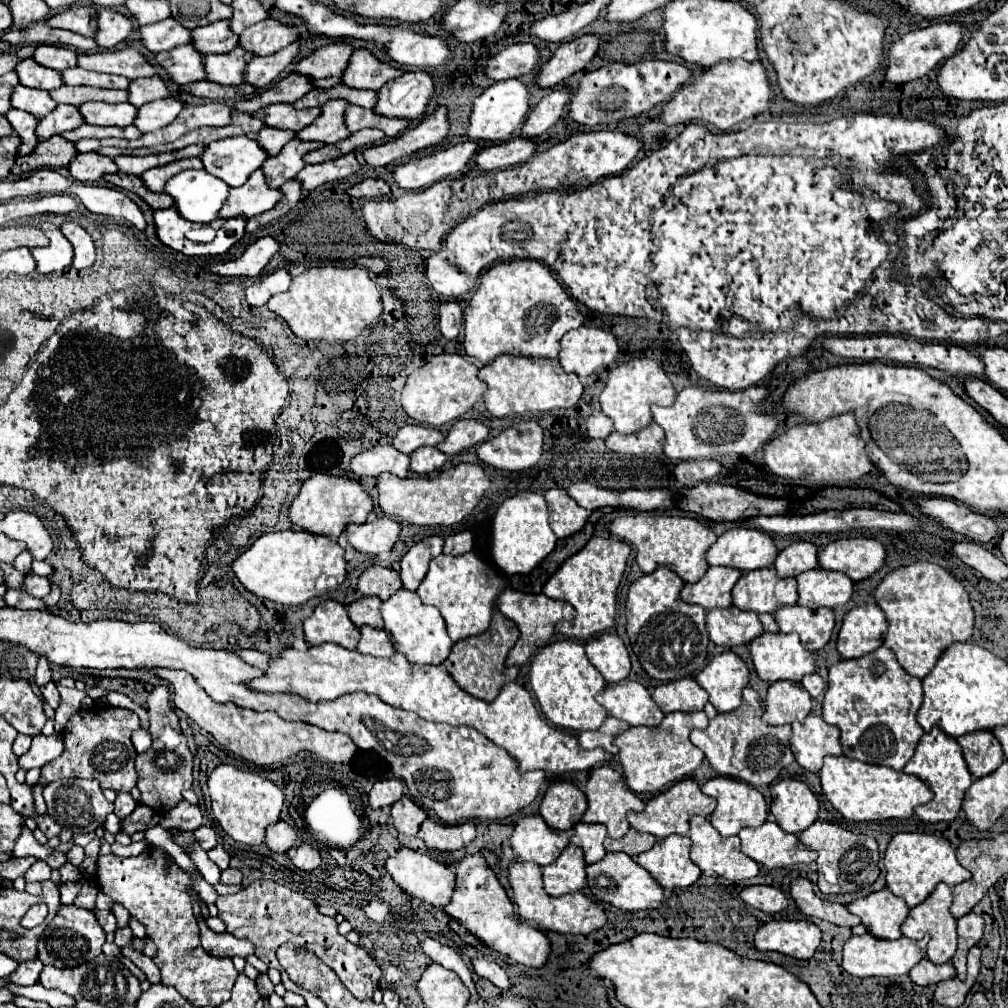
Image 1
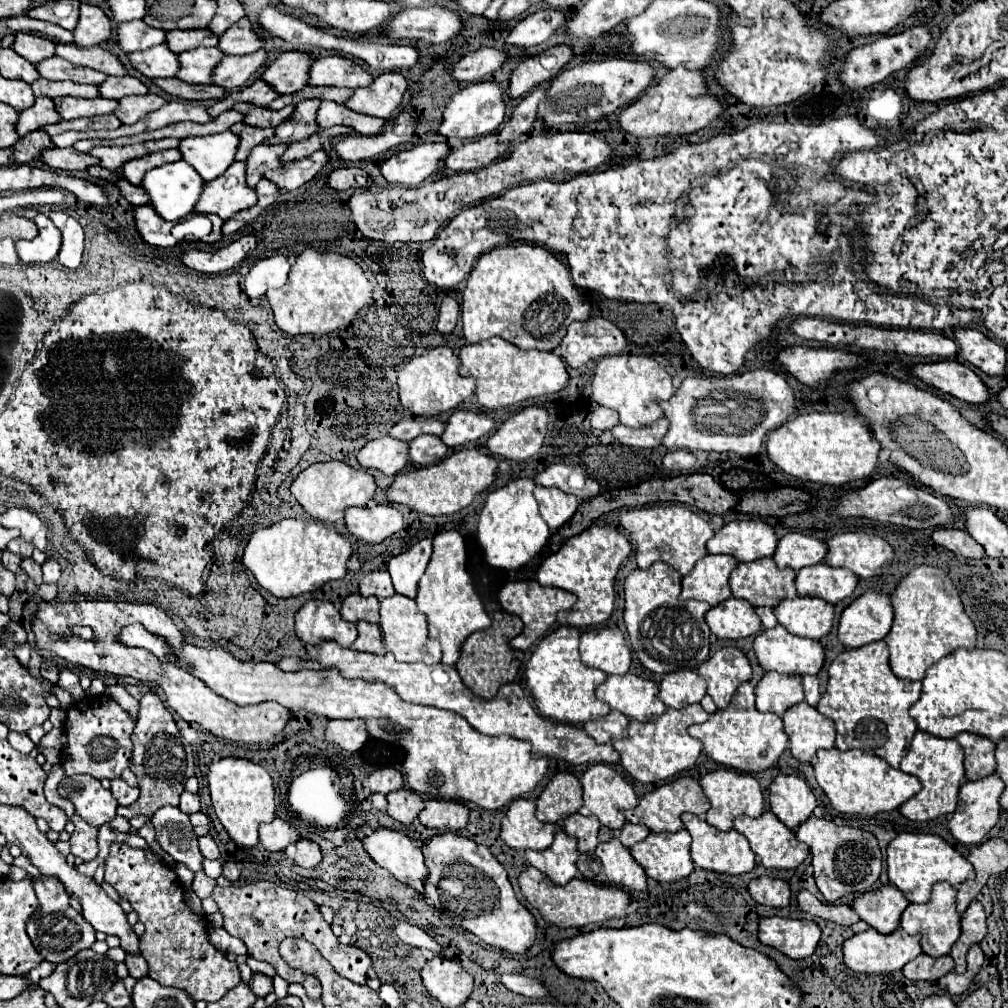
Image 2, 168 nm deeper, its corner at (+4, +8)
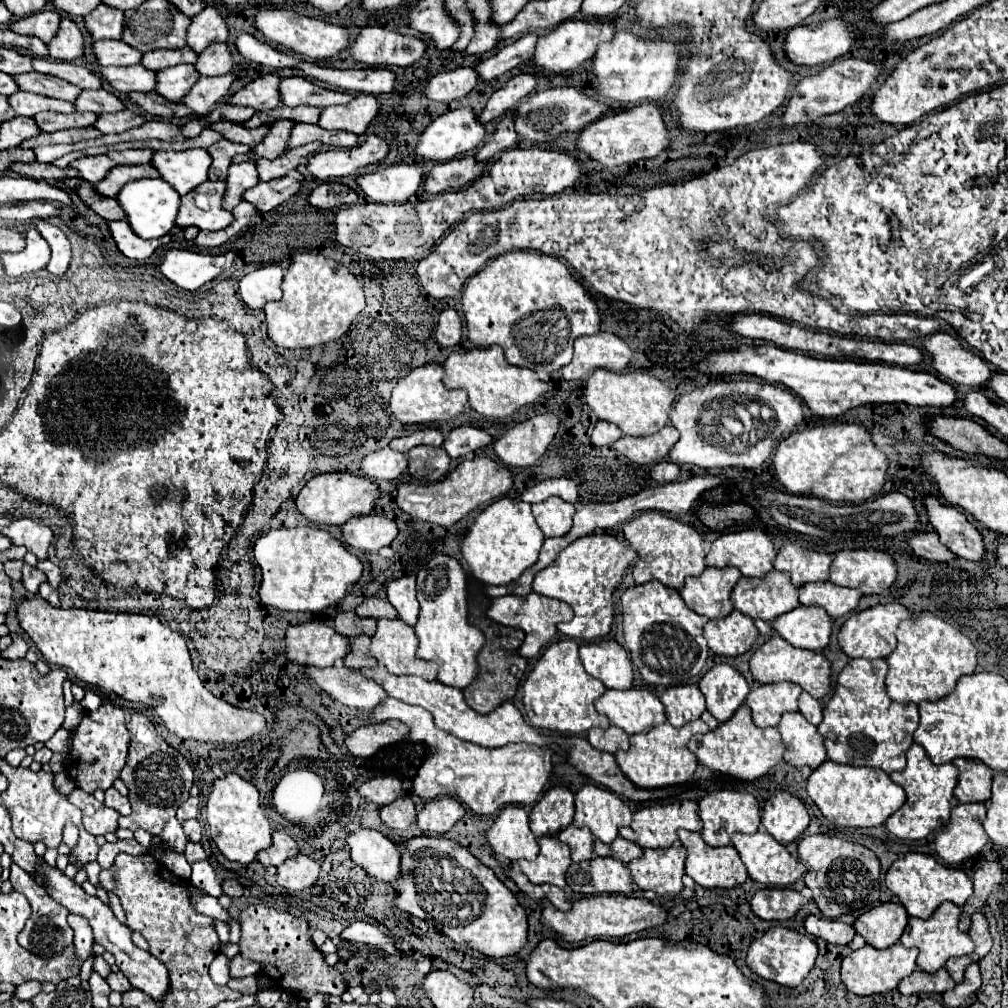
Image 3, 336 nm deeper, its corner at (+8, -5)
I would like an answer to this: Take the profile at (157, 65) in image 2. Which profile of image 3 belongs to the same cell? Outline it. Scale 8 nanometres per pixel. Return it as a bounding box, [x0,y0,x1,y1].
[100,64,156,94]

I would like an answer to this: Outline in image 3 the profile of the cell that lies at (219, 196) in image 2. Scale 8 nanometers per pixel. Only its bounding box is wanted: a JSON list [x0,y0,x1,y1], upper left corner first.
[176,182,232,230]

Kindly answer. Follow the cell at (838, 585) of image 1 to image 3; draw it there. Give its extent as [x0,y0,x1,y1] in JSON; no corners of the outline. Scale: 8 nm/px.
[798,582,862,618]

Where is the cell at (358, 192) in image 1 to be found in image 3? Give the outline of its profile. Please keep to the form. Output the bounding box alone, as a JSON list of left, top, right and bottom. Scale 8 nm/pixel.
[308,182,358,210]

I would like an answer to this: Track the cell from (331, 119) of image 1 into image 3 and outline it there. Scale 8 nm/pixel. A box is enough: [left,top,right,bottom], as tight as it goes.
[234,120,294,164]

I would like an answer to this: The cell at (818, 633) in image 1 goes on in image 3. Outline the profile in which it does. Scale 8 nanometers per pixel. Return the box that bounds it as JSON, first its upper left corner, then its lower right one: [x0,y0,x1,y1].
[774,606,832,650]

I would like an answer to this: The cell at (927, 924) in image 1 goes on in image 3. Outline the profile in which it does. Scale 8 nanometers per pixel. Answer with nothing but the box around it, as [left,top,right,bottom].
[900,902,974,974]

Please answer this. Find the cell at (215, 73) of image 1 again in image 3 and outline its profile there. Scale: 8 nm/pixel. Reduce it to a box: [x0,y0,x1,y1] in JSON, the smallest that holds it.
[154,64,200,102]

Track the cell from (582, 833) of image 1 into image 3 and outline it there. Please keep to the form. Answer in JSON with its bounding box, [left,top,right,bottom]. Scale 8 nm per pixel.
[558,824,594,862]

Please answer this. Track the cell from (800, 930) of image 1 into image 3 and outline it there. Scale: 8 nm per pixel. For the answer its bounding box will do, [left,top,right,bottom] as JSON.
[746,926,818,986]

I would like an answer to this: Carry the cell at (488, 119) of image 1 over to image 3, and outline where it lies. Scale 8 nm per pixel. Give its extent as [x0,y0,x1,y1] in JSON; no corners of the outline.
[414,108,486,162]

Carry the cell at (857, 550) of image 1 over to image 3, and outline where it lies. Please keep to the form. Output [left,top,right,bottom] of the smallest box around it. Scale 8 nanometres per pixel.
[830,550,896,594]

